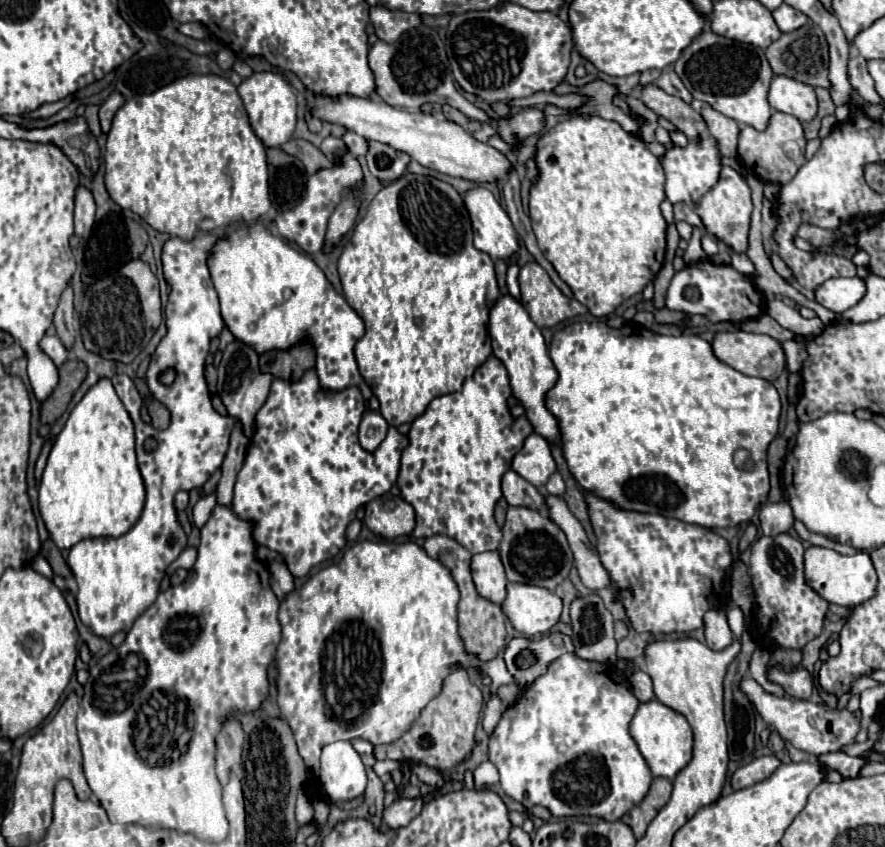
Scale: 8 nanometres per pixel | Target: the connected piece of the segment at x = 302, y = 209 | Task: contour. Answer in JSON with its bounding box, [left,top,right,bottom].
[273,154,363,254]

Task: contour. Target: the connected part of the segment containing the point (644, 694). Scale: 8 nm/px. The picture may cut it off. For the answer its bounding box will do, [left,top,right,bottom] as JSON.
[629,670,655,702]

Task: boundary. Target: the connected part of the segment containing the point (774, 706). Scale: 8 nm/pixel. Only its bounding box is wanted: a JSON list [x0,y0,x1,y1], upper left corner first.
[739,676,859,756]

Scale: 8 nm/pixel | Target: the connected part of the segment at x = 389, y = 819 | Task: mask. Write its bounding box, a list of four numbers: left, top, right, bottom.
[383,798,423,830]

